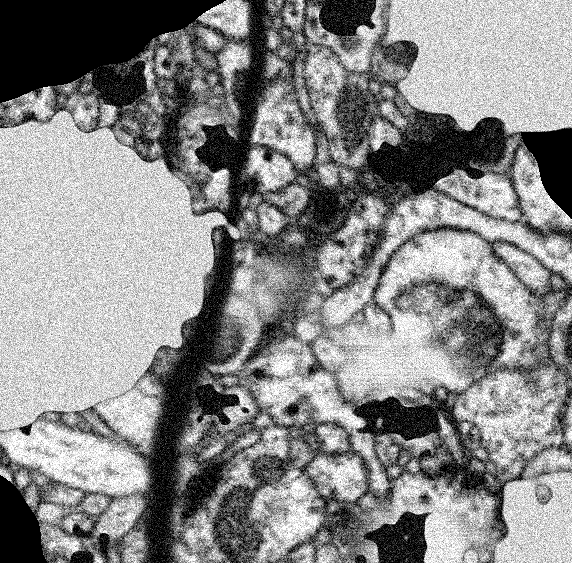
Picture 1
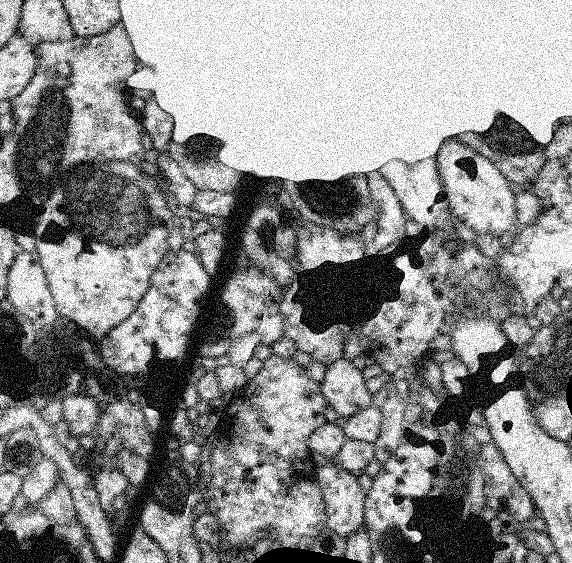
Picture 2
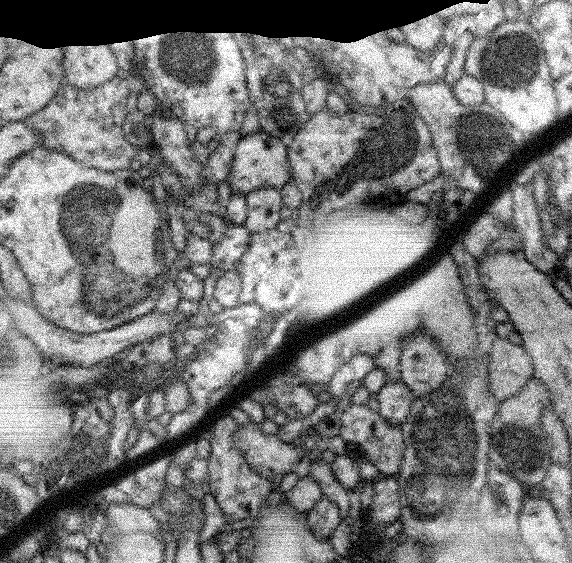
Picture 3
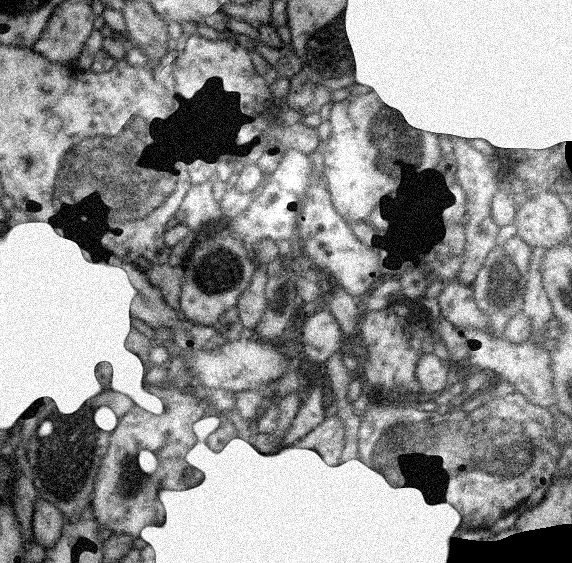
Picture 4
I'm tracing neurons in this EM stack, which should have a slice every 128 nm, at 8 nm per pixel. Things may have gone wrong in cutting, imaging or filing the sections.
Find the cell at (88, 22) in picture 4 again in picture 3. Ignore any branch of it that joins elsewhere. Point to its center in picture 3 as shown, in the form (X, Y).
(88, 61)

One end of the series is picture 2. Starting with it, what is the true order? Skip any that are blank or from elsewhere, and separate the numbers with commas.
2, 1, 3, 4

